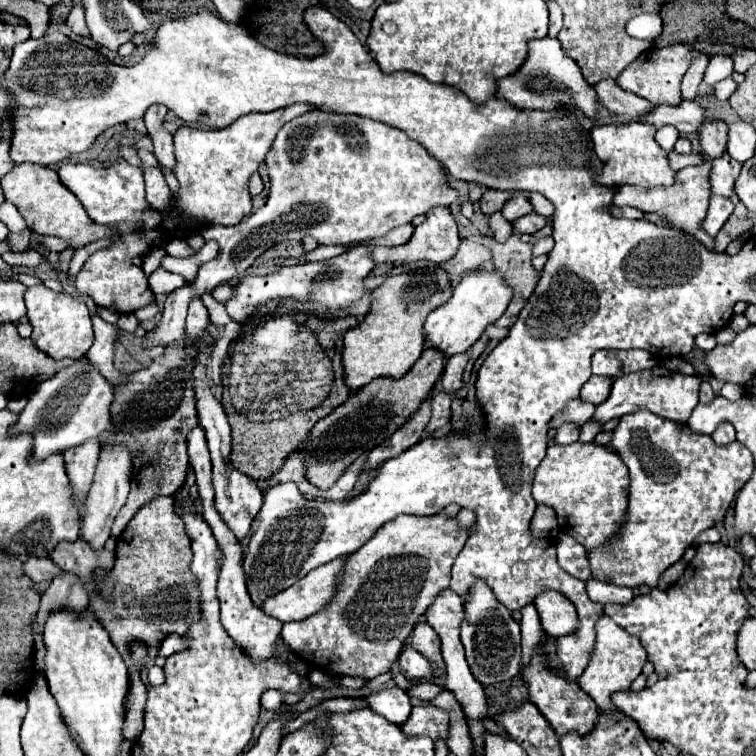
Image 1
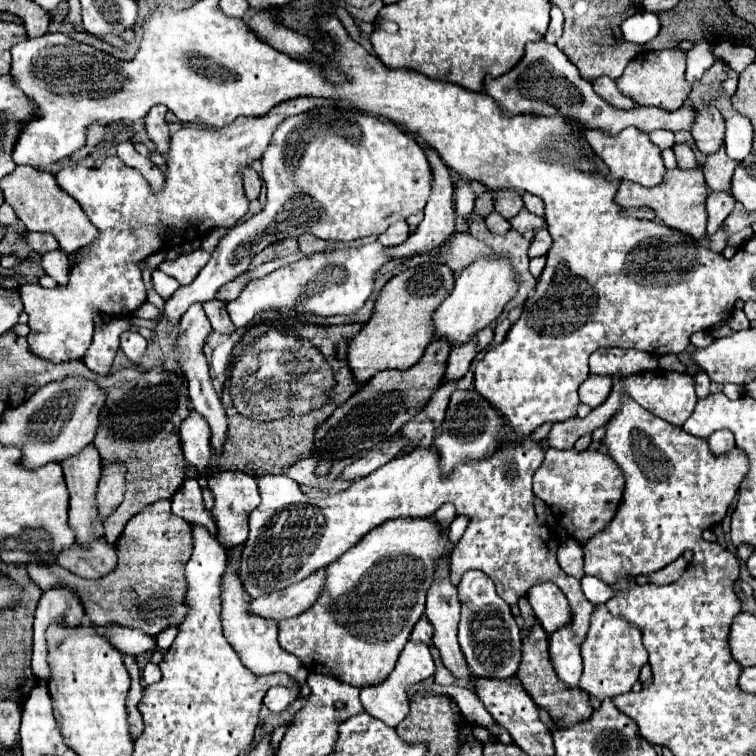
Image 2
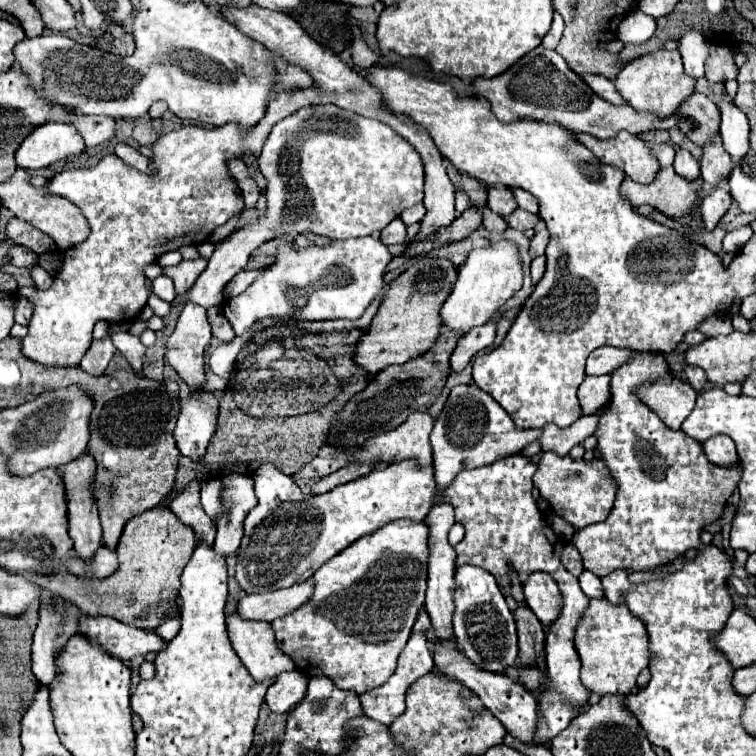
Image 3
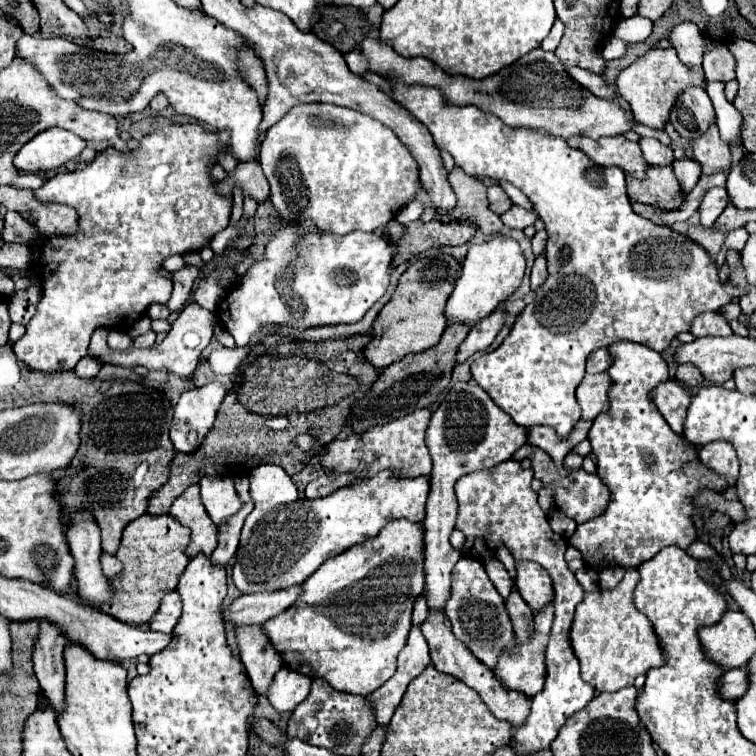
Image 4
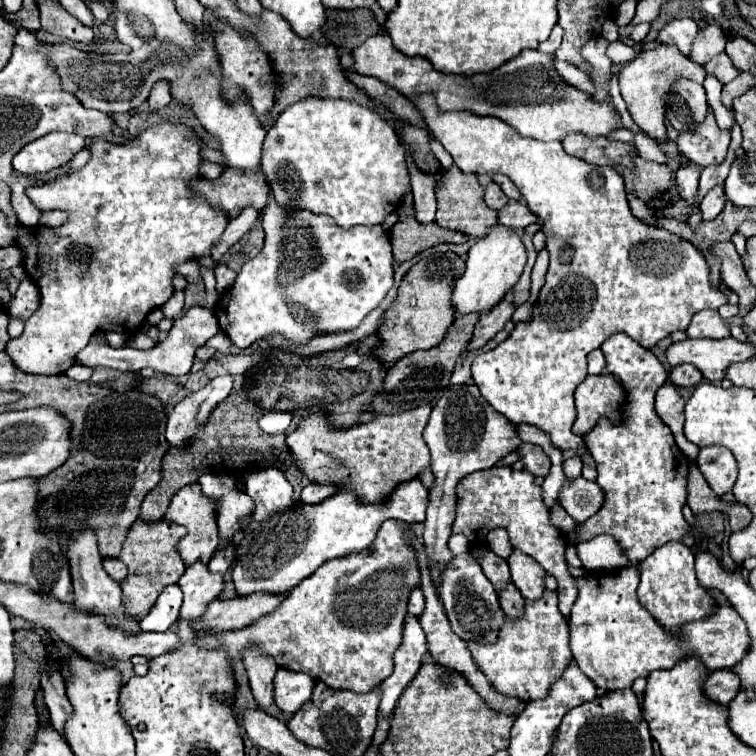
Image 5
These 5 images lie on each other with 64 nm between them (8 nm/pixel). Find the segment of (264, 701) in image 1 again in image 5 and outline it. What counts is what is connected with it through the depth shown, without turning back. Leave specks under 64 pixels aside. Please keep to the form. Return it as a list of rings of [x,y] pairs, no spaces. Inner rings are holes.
[[[280,668],[274,676],[274,704],[286,714],[300,710],[302,704],[306,704],[306,700],[310,700],[312,696],[314,680],[296,676],[296,672],[284,668]]]

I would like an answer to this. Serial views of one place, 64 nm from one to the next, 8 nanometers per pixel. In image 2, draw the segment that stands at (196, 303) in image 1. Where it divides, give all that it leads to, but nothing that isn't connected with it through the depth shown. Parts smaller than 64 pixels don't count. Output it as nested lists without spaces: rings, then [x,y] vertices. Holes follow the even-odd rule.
[[[192,304],[188,308],[188,312],[182,316],[182,322],[180,322],[180,336],[178,336],[178,348],[176,348],[176,358],[178,358],[178,364],[180,368],[184,370],[186,374],[186,380],[188,380],[188,390],[190,390],[190,400],[192,400],[192,408],[208,422],[210,426],[210,450],[218,456],[224,448],[224,442],[228,438],[228,420],[226,420],[226,410],[216,394],[216,390],[212,388],[212,380],[210,380],[210,374],[208,374],[208,364],[206,364],[206,358],[202,354],[202,346],[210,334],[212,326],[210,326],[210,320],[202,308],[202,304]],[[212,472],[208,484],[214,492],[212,516],[218,526],[220,544],[224,544],[224,548],[244,544],[248,538],[248,516],[260,504],[260,492],[256,480],[252,476],[246,476],[244,472]]]

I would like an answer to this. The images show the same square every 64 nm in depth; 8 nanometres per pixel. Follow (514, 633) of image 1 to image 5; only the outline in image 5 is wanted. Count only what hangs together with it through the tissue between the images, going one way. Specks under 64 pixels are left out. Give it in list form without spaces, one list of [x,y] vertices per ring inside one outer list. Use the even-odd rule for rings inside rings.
[[[460,554],[456,556],[448,568],[442,574],[442,586],[440,586],[440,602],[444,604],[446,616],[452,624],[452,630],[466,642],[478,642],[488,644],[496,642],[498,634],[504,626],[504,612],[498,602],[498,592],[490,584],[490,580],[484,576],[480,564],[472,554]]]

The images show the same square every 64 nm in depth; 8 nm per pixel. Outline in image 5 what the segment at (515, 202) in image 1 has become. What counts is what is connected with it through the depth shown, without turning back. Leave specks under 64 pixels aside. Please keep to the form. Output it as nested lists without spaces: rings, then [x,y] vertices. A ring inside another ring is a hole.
[[[490,182],[490,184],[486,186],[484,200],[486,200],[486,204],[488,204],[492,210],[502,210],[502,208],[508,204],[508,196],[506,196],[506,194],[500,190],[500,186],[494,184],[494,182]]]

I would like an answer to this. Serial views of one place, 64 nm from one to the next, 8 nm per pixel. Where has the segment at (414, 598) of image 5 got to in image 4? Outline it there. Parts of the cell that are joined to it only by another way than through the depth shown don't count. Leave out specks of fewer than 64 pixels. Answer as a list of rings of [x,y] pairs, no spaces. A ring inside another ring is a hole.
[[[420,596],[420,600],[416,600],[416,608],[414,608],[414,614],[412,614],[412,624],[414,626],[420,626],[424,624],[428,618],[428,606],[426,606],[426,598]]]

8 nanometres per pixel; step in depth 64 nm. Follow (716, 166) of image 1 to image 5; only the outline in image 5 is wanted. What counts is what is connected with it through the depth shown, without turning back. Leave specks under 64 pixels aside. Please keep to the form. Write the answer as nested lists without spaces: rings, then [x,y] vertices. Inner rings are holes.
[[[712,110],[706,120],[696,126],[696,130],[678,136],[680,152],[694,164],[706,168],[712,164],[722,164],[728,152],[730,132],[720,132]]]

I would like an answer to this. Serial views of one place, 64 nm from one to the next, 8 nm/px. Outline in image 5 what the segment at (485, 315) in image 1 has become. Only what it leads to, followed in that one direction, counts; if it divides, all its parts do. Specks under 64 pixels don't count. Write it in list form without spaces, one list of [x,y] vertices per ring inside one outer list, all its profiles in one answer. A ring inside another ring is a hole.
[[[498,224],[496,228],[490,228],[488,234],[474,242],[466,256],[466,272],[458,278],[452,294],[452,306],[454,312],[464,314],[482,314],[492,310],[518,282],[522,270],[526,266],[526,250],[522,246],[522,240],[514,234],[512,228],[506,228]]]

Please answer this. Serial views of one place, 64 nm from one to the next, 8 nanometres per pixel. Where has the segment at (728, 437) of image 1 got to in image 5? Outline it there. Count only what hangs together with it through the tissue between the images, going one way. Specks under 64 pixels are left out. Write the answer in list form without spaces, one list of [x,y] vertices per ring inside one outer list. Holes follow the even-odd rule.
[[[706,446],[700,450],[696,464],[698,464],[700,472],[704,474],[706,482],[710,484],[710,488],[718,496],[732,490],[732,486],[738,478],[738,466],[736,466],[736,458],[732,456],[732,452],[728,448]]]

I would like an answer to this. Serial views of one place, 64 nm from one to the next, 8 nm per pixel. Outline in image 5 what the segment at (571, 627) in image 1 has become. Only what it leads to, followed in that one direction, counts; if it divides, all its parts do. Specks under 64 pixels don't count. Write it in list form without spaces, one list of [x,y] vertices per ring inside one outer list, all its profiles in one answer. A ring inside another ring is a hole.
[[[516,550],[508,558],[508,566],[510,566],[512,582],[520,590],[520,594],[526,600],[540,600],[546,590],[544,568],[536,564],[536,560],[532,560],[530,556],[524,556],[522,552]]]

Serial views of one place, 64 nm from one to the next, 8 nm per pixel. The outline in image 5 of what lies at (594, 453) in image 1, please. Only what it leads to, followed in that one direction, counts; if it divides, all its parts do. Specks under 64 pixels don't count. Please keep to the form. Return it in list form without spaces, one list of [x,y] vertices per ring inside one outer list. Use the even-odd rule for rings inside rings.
[[[522,444],[518,452],[522,454],[522,460],[524,460],[526,470],[530,474],[542,476],[542,478],[548,476],[548,472],[550,472],[550,460],[548,460],[546,452],[540,446],[536,446],[536,444]],[[580,476],[573,480],[565,479],[558,499],[565,511],[580,524],[602,508],[604,492],[596,480]]]

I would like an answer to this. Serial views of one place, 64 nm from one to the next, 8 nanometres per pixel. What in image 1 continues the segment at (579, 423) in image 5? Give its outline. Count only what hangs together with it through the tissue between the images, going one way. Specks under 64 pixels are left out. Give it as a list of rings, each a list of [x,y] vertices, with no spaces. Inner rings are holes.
[[[592,376],[592,378],[582,386],[580,398],[582,398],[584,402],[590,402],[590,404],[598,406],[598,404],[602,404],[602,402],[608,398],[610,388],[612,388],[612,378]]]

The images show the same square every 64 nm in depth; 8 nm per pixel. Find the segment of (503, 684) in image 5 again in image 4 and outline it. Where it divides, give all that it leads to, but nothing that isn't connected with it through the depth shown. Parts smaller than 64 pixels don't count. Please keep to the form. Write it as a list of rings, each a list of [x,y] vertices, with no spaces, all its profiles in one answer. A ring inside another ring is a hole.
[[[546,606],[542,612],[534,614],[534,636],[526,642],[526,644],[514,644],[512,646],[512,652],[500,656],[498,660],[498,666],[494,668],[494,674],[502,680],[504,686],[508,686],[508,690],[518,690],[518,692],[524,692],[526,696],[536,696],[542,688],[544,688],[544,676],[546,676],[546,664],[544,664],[544,650],[546,650],[546,644],[548,644],[548,632],[550,632],[550,626],[552,626],[552,620],[554,620],[554,606]]]

